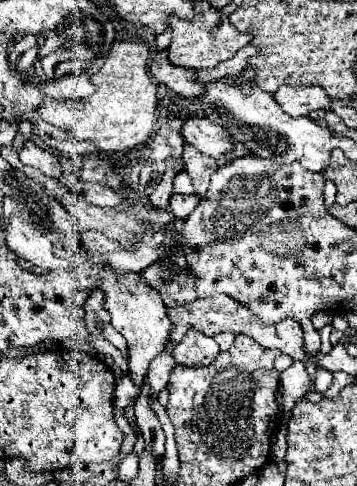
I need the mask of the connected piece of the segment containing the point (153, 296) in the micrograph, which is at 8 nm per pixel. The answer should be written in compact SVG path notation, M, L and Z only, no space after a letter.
M103 263L101 291L105 293L103 305L111 313L111 325L115 327L115 331L119 331L125 337L127 347L129 347L129 375L131 375L133 383L139 385L147 377L147 367L149 367L151 359L155 359L155 355L165 351L167 335L171 335L173 323L167 317L167 309L163 305L159 291L151 289L143 281L141 273L133 273L133 271L115 273L115 269L111 269L111 267L107 267L107 263Z

